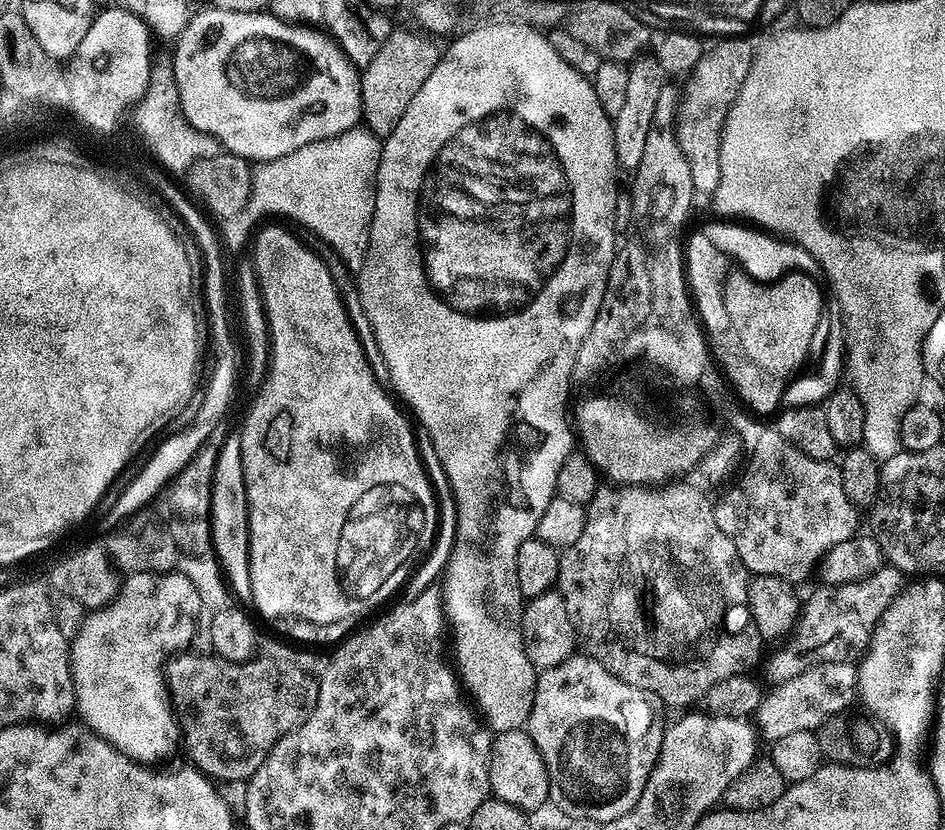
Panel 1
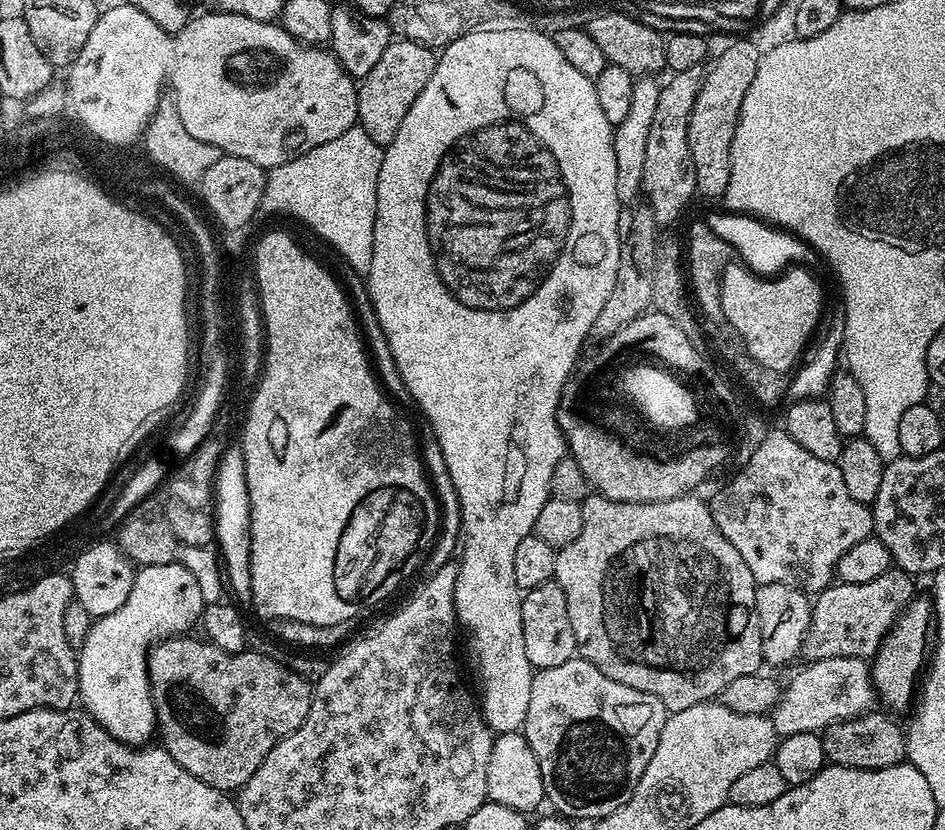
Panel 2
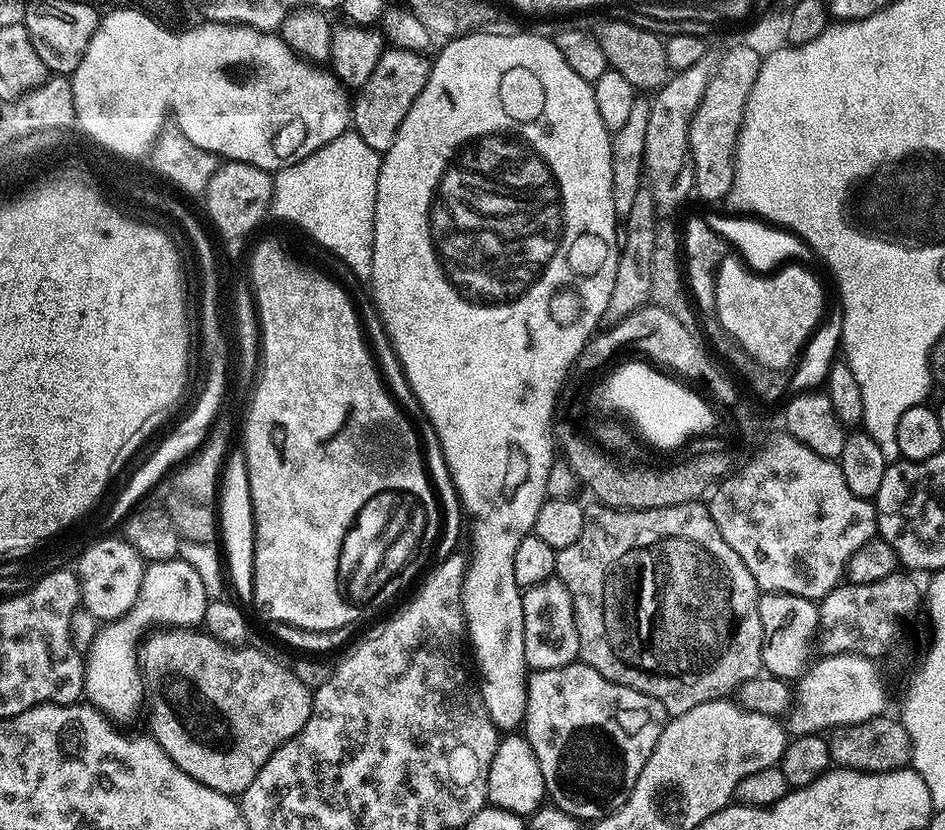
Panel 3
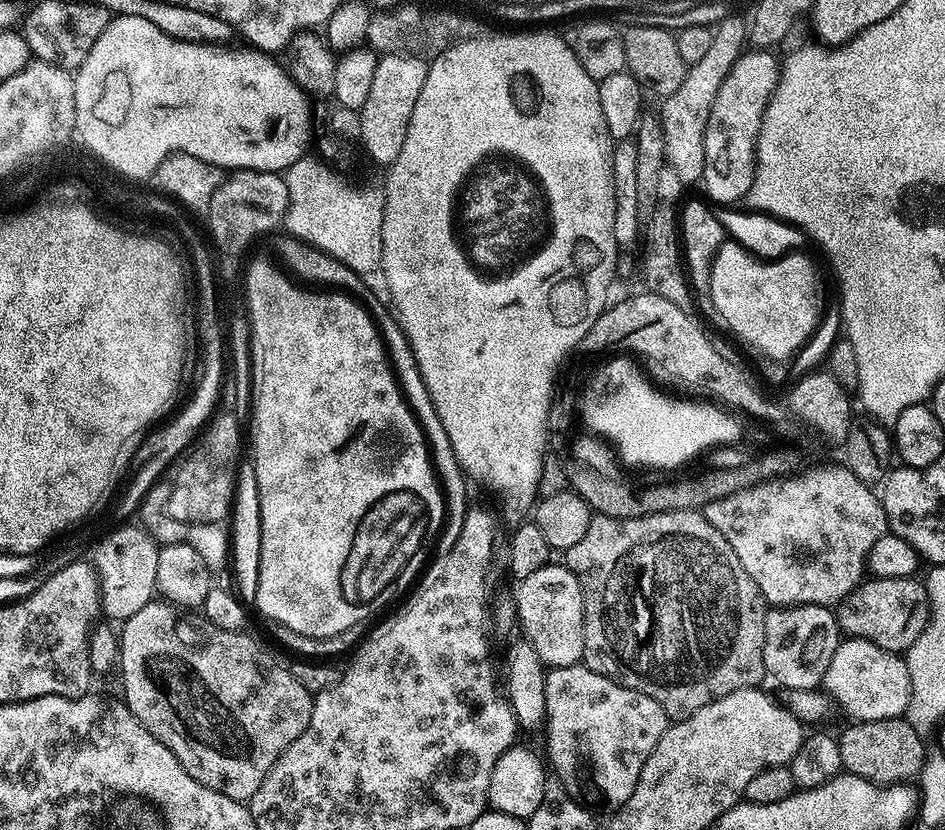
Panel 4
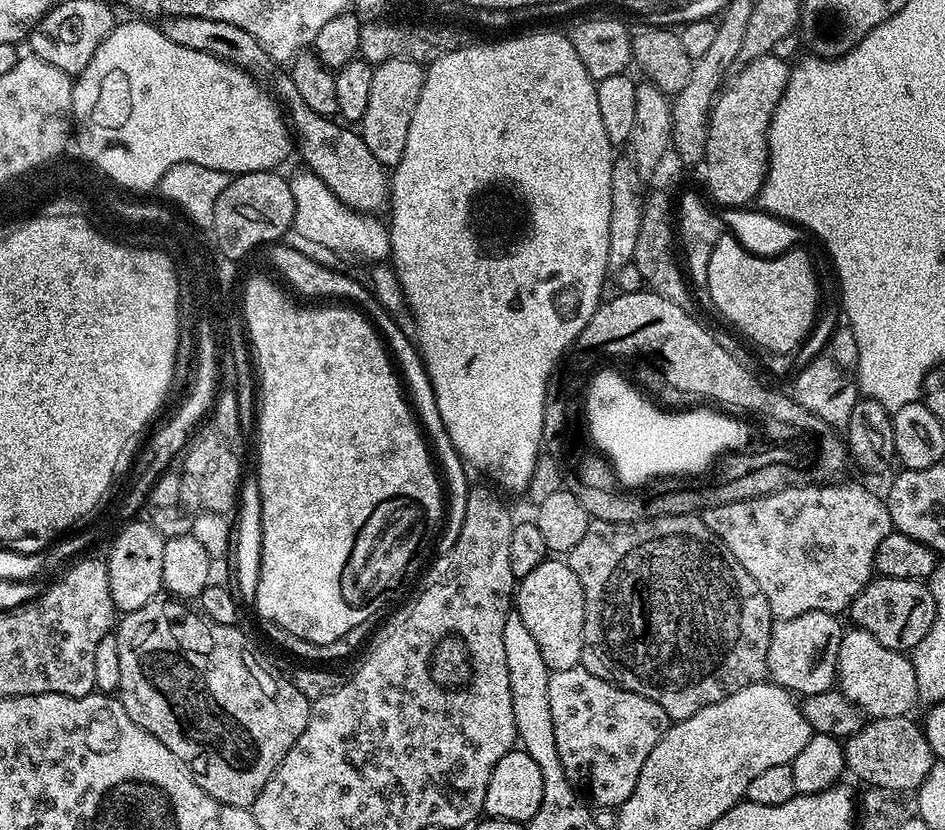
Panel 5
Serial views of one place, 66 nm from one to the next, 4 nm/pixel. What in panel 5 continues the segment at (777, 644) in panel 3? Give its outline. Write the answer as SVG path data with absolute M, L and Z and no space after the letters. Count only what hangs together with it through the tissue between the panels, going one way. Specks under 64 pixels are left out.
M807 612L776 620L772 626L768 651L768 676L771 683L804 698L832 690L838 680L836 667L845 633L836 620L839 619L830 612Z

